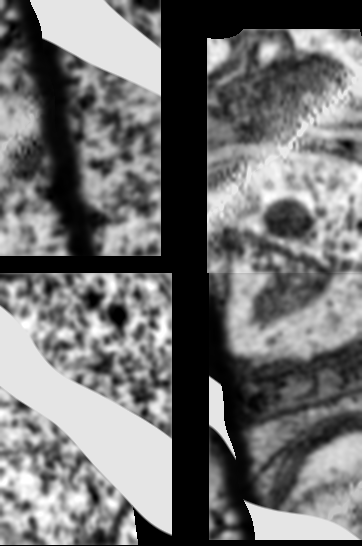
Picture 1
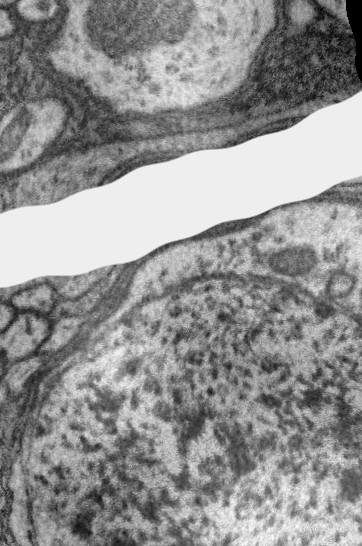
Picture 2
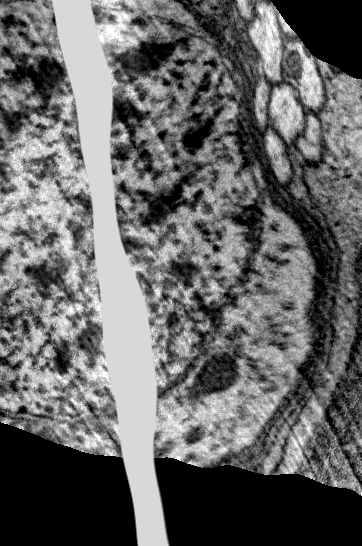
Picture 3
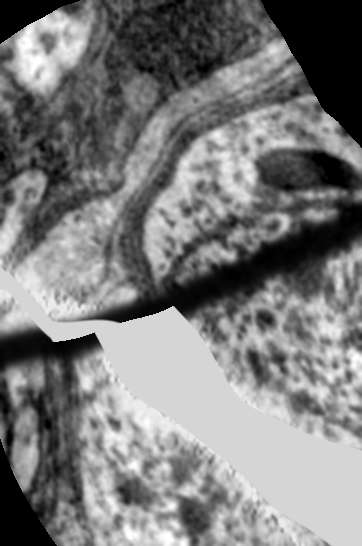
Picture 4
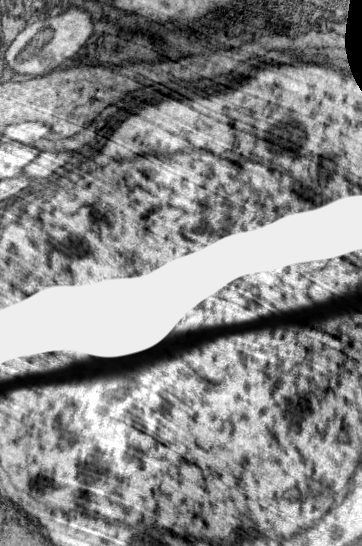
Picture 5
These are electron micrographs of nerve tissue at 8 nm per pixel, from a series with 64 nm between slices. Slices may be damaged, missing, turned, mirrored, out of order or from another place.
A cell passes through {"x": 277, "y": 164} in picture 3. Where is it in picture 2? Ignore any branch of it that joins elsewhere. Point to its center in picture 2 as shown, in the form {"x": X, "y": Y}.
{"x": 64, "y": 331}

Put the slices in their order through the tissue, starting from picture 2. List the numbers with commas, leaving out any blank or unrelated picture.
2, 5, 1, 3, 4

